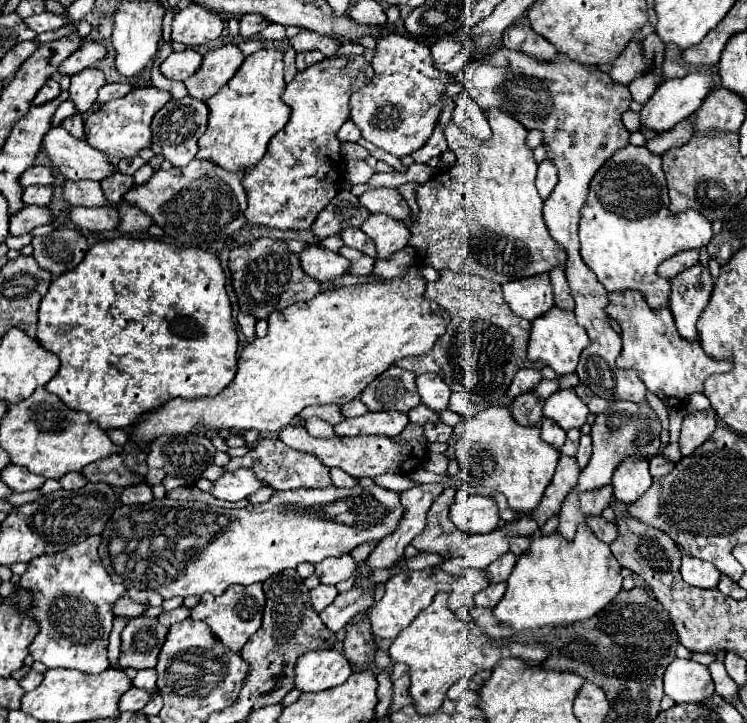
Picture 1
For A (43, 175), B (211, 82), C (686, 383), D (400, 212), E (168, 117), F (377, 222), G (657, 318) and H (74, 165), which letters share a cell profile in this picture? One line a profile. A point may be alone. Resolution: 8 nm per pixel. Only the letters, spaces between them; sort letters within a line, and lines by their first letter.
A
B
C G
D
E
F
H

